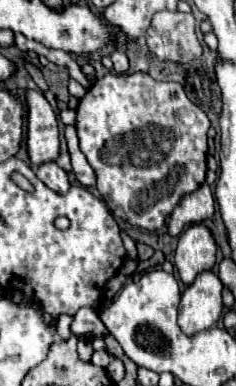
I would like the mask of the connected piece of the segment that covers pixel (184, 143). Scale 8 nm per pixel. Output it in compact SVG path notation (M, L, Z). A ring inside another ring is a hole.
M145 72L105 74L79 100L75 128L81 152L95 170L99 194L115 216L133 226L161 230L181 198L195 192L205 182L209 118L187 98L183 86L177 82L157 82Z

